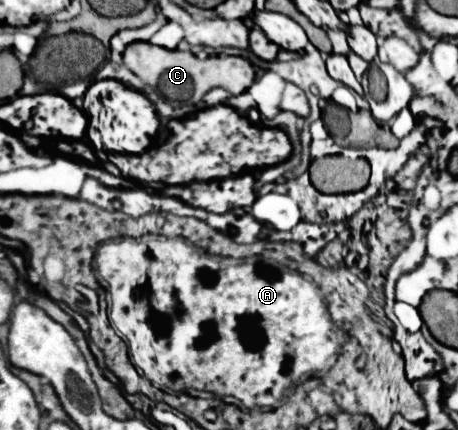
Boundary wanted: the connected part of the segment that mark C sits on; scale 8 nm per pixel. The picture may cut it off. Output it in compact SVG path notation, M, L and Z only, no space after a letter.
M149 42L129 44L123 52L123 62L133 74L137 74L151 88L155 88L155 92L159 92L163 98L185 102L185 104L197 104L209 90L217 87L225 88L231 94L241 94L253 84L255 78L255 70L251 62L243 56L217 54L202 59L191 52L165 50Z

